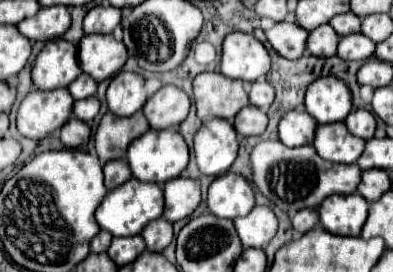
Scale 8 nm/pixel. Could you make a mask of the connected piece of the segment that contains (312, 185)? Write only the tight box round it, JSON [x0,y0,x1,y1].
[251,140,361,216]

